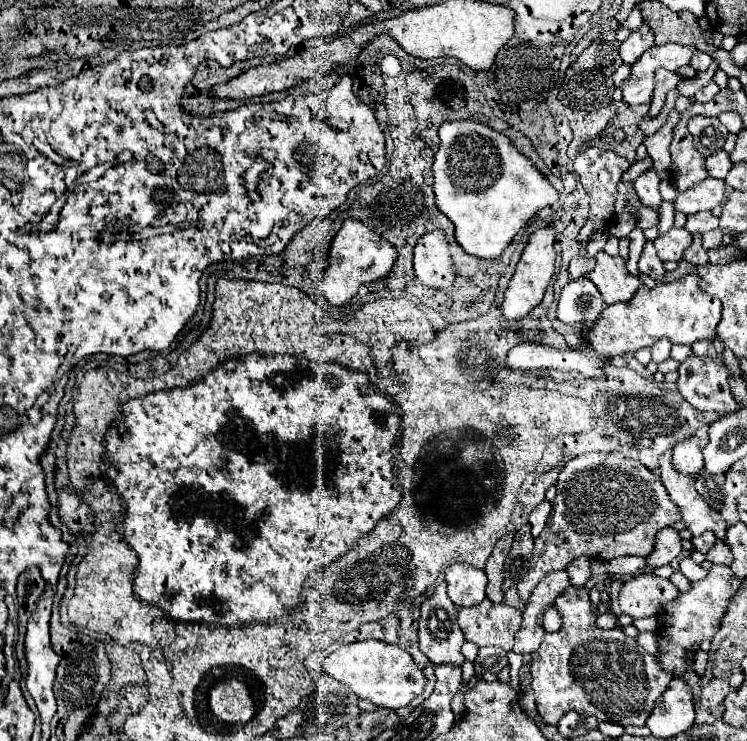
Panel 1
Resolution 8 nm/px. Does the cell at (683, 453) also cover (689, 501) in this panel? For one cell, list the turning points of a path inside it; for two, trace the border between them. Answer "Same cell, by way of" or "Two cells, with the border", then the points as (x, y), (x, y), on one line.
Two cells, with the border (672, 449), (672, 460), (674, 466), (676, 466), (677, 468), (677, 471), (696, 476)

